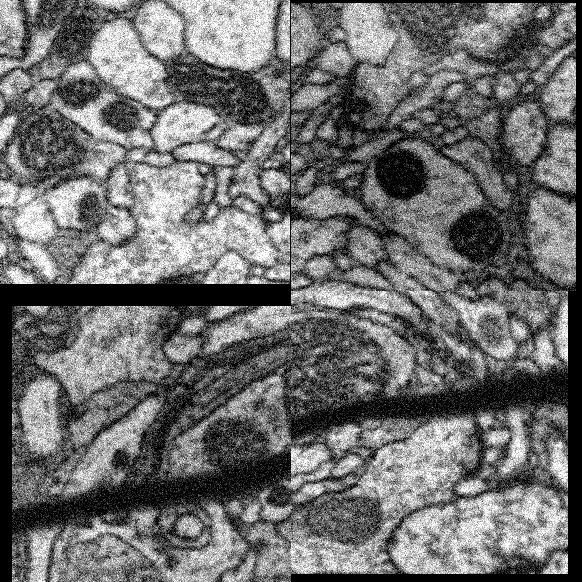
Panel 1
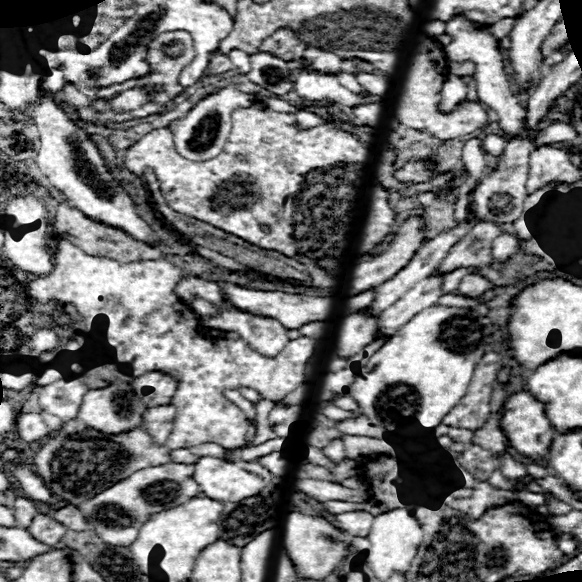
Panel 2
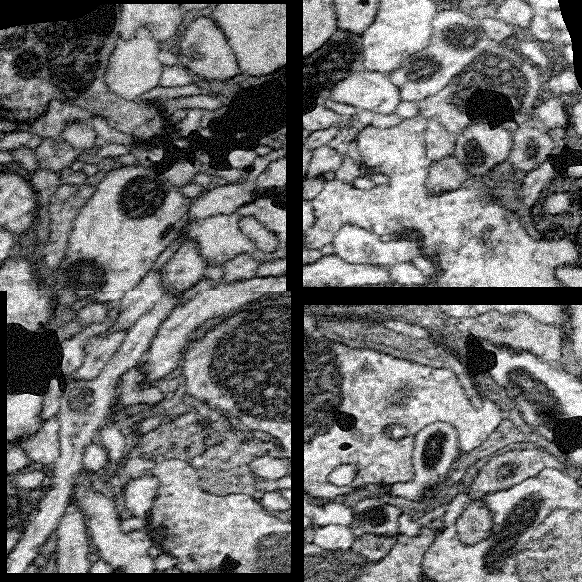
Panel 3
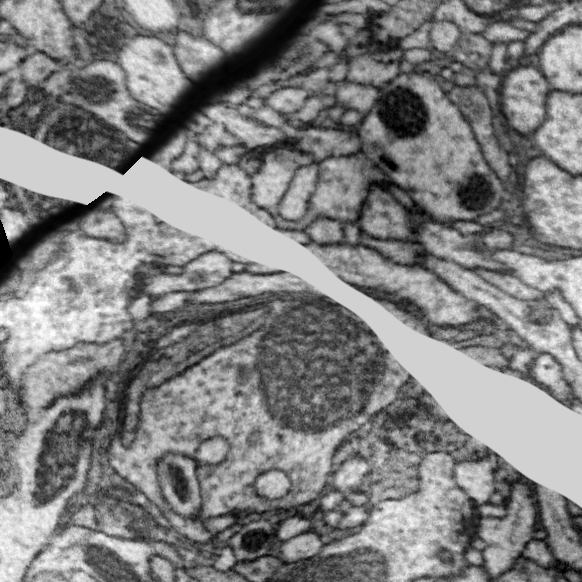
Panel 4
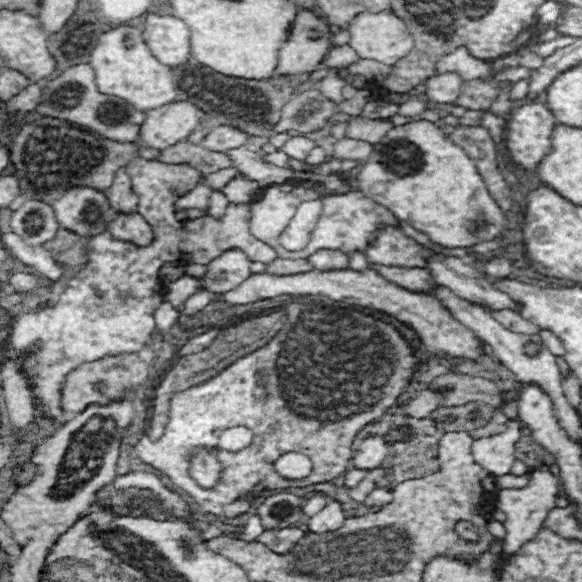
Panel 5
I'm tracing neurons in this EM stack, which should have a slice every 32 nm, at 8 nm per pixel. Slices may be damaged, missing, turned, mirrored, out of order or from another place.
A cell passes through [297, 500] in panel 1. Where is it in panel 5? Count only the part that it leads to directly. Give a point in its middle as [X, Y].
[332, 515]

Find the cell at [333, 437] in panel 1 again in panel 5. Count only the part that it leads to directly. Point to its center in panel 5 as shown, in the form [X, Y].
[371, 452]

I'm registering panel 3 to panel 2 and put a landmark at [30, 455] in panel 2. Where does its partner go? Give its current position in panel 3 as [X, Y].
[546, 84]

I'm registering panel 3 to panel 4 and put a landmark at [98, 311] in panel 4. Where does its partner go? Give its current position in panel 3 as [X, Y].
[468, 268]

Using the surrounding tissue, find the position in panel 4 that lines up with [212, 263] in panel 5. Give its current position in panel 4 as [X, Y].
[191, 266]

